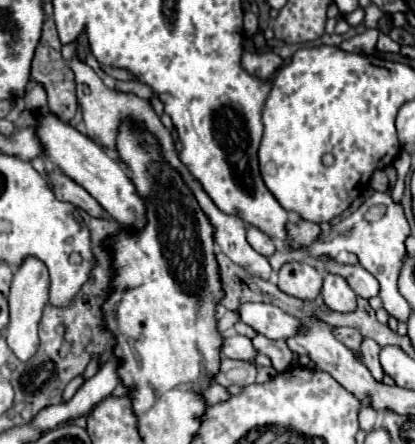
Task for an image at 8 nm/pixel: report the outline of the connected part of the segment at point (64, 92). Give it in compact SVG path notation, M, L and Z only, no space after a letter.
M46 19L44 21L44 29L42 29L42 37L40 37L40 43L36 47L36 53L34 53L34 61L32 61L32 81L40 83L48 95L48 109L50 113L54 113L58 119L62 119L64 123L68 123L76 109L78 109L78 99L76 99L76 81L74 81L74 73L72 69L68 67L68 63L62 59L62 43L58 39L58 33L56 33L56 25L52 19Z

